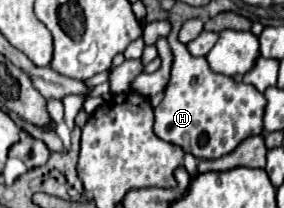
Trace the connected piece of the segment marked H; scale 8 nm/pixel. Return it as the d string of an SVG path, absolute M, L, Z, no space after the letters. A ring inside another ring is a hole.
M170 20L170 26L172 30L168 34L168 44L172 48L174 62L164 100L154 108L154 134L164 142L180 146L194 158L222 158L224 154L236 150L236 146L246 138L264 132L262 116L266 98L250 84L236 82L230 76L212 72L206 58L192 56L178 40L176 30L182 28L182 22Z

